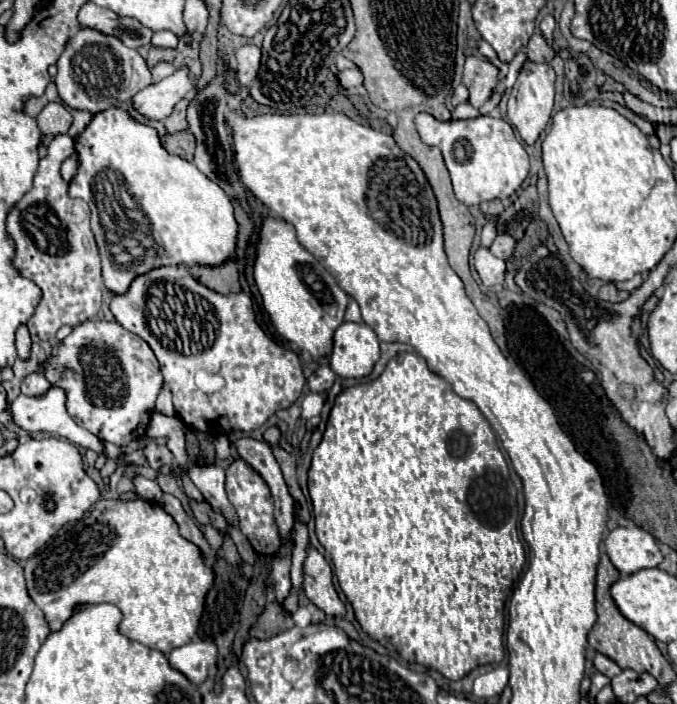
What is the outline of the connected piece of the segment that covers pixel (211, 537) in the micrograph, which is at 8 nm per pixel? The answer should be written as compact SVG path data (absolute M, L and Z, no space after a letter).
M205 526L205 528L203 528L203 534L207 536L207 540L209 540L211 548L213 548L215 552L219 552L219 550L221 550L221 544L223 544L221 534L219 534L219 532L217 532L213 526Z

